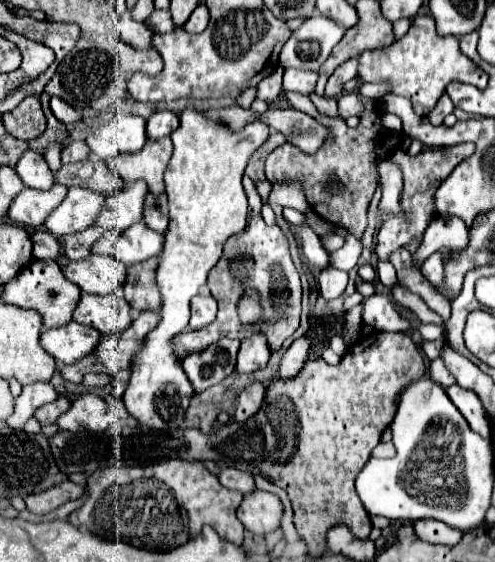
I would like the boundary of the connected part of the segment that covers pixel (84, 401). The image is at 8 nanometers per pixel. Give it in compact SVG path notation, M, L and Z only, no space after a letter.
M83 393L57 419L57 425L65 431L79 431L79 429L105 431L109 427L109 411L99 395Z

